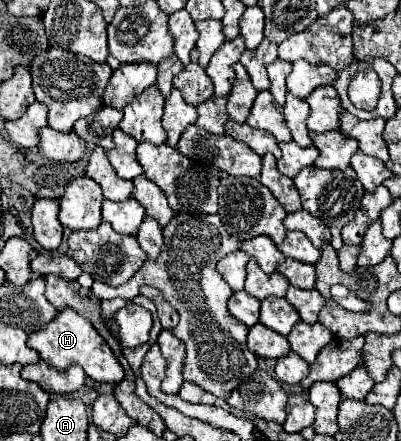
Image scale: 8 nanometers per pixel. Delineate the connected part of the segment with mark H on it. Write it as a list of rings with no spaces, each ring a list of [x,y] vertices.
[[[63,308],[57,312],[57,316],[47,322],[43,328],[39,328],[37,332],[33,332],[27,340],[29,348],[37,350],[41,360],[49,366],[55,366],[59,370],[65,370],[69,364],[77,364],[85,370],[85,374],[91,380],[97,382],[109,382],[115,384],[117,380],[121,380],[123,368],[117,362],[115,354],[111,352],[111,348],[107,346],[107,342],[97,334],[97,330],[91,326],[91,322],[87,318],[83,318],[79,312],[75,312],[73,308]]]

